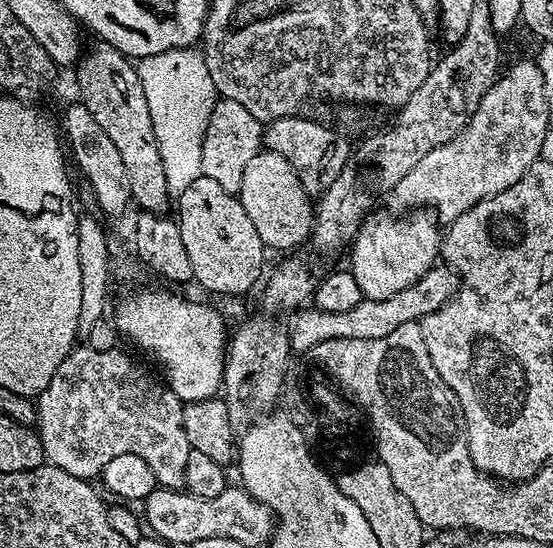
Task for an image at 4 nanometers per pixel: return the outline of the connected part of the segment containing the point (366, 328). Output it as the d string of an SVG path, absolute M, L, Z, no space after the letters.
M433 266L426 274L422 274L422 278L418 278L418 282L406 286L406 290L398 290L398 294L390 294L390 298L381 300L365 298L362 302L358 302L358 306L353 306L342 314L323 312L315 306L305 307L295 313L296 321L290 324L293 353L311 353L314 346L334 338L386 338L386 334L398 330L398 326L417 323L430 314L442 310L442 306L446 306L456 297L461 283L462 276L457 269Z

